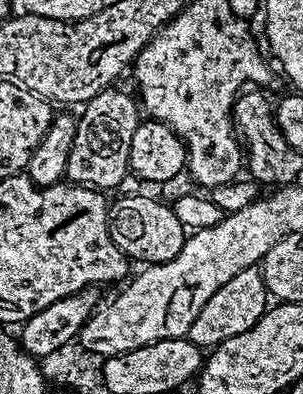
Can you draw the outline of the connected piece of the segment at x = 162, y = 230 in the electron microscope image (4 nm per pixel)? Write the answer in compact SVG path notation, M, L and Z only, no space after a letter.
M146 194L118 196L115 201L108 208L110 237L114 245L131 261L143 260L141 263L149 266L163 264L180 254L180 250L186 245L188 232L176 218L169 203L161 204Z

